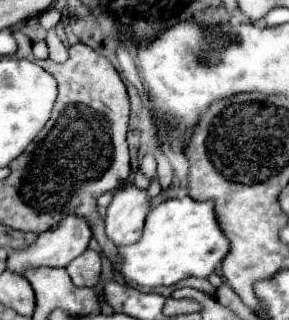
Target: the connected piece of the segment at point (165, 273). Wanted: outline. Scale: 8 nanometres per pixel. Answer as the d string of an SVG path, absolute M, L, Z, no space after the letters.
M191 197L167 199L149 211L143 235L137 243L119 245L113 271L127 283L141 287L171 287L187 277L209 277L227 255L229 243L223 237L211 201L193 201Z

